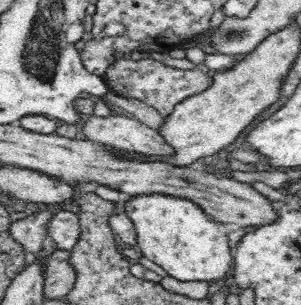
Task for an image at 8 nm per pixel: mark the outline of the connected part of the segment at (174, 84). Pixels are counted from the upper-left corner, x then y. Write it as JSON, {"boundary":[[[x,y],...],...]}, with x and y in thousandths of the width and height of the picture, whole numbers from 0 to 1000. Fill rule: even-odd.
{"boundary":[[[395,184],[385,190],[339,246],[362,298],[385,311],[442,318],[525,361],[538,380],[551,384],[581,361],[581,344],[691,292],[708,269],[704,252],[691,252],[654,223],[635,230],[591,226],[538,210],[502,190],[449,200],[429,184]]]}

